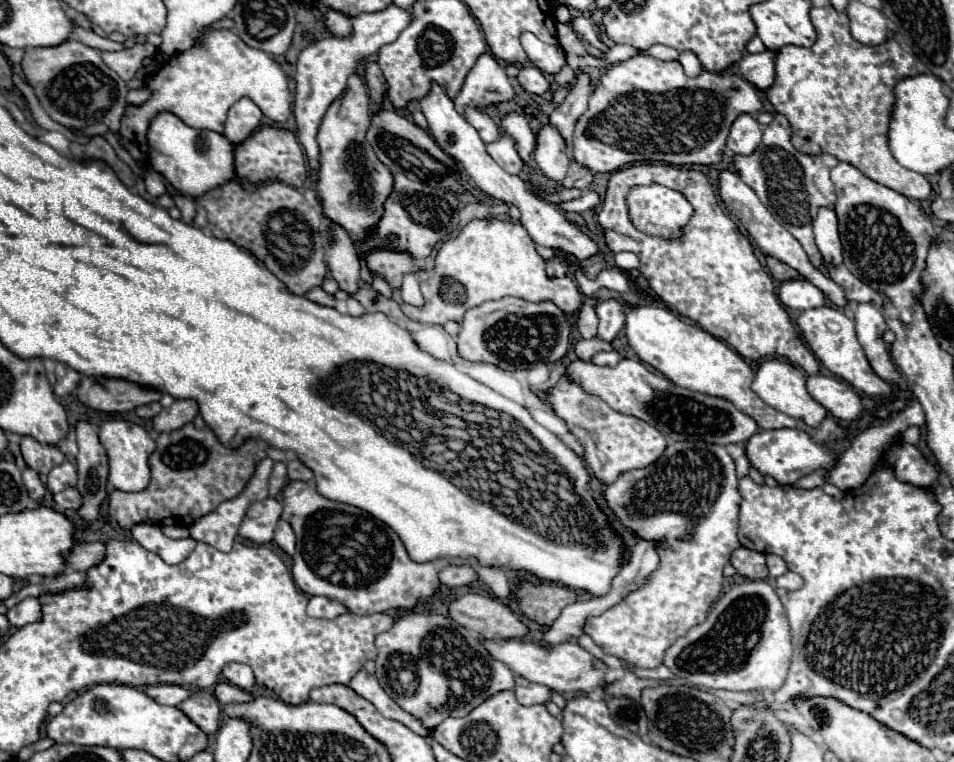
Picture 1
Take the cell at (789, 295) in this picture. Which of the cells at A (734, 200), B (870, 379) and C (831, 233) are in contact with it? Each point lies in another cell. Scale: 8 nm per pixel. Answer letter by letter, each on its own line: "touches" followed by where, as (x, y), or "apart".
A: touches (816, 286)
B: touches (812, 308)
C: apart

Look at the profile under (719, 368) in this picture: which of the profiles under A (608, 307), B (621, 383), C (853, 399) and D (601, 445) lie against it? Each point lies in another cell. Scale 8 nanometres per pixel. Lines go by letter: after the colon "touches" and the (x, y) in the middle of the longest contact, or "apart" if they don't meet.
A: touches (624, 319)
B: touches (699, 391)
C: touches (835, 418)
D: apart

